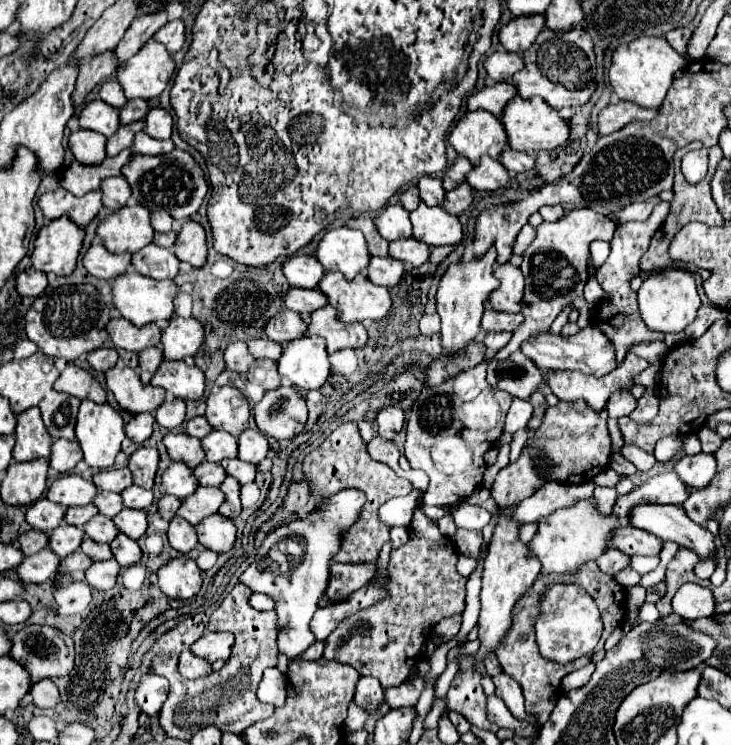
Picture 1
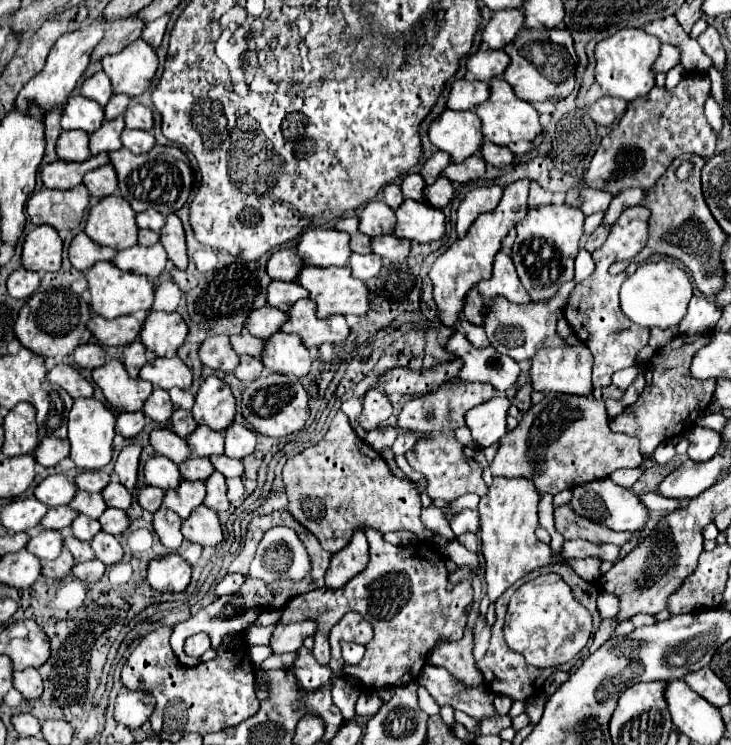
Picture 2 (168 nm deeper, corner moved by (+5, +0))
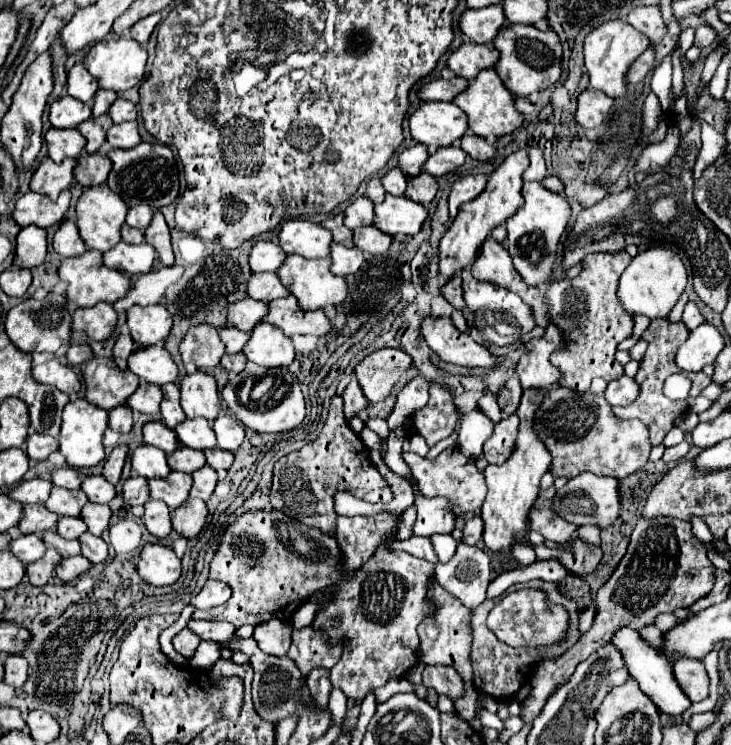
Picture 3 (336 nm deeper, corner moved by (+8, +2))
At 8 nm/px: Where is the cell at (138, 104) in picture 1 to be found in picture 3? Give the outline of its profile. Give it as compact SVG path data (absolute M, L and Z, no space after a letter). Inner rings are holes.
M98 90L96 92L96 98L94 98L94 104L92 104L92 116L100 116L100 114L106 114L108 108L112 106L112 102L116 100L116 92L112 90Z

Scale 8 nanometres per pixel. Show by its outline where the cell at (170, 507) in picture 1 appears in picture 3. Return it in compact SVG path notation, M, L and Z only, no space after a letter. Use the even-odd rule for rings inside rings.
M128 478L122 486L122 498L124 498L124 504L126 506L134 506L134 504L144 504L148 498L150 498L150 492L148 492L148 482L146 478Z

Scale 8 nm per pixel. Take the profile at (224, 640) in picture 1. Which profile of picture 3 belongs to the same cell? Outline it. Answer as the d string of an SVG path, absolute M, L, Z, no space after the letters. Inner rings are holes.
M184 628L180 634L176 634L176 638L172 640L172 646L174 646L174 650L180 654L180 656L184 656L184 658L192 658L192 654L194 654L194 650L196 650L196 646L200 644L200 638L192 632L192 630L188 630L188 628Z

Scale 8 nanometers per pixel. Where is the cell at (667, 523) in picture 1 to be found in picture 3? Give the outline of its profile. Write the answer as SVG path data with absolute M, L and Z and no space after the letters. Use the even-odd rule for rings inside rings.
M584 472L580 476L568 480L564 488L556 490L556 496L552 500L552 512L576 526L582 526L586 522L588 524L596 522L596 524L600 524L600 528L610 528L620 512L618 480L616 478L600 478L600 476Z

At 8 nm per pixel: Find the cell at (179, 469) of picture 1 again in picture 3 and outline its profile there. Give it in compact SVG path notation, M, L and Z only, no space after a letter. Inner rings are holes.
M138 446L132 454L132 468L138 476L144 478L166 478L170 474L170 466L166 462L166 454L154 446Z

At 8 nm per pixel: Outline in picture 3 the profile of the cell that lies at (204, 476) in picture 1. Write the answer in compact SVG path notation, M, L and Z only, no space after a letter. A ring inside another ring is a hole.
M180 446L178 450L174 450L168 456L168 466L172 470L180 470L180 472L192 474L194 470L198 470L198 468L204 466L204 454L200 450L192 450L192 448Z

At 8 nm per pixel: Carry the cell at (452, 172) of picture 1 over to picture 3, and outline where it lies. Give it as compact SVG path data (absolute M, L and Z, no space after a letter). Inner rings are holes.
M414 144L412 148L406 148L398 156L398 168L404 172L404 176L412 178L422 172L422 164L428 158L428 150L424 144Z

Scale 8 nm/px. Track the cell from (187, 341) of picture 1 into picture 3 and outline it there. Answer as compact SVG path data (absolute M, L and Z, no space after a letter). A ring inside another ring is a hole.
M162 304L154 306L132 306L126 312L126 324L130 336L138 346L152 346L164 342L172 328L172 316Z

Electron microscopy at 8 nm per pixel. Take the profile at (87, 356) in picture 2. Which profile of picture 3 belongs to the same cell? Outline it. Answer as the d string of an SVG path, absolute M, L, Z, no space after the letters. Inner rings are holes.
M72 344L70 350L68 350L68 354L66 354L66 358L68 358L70 366L82 364L82 362L86 362L86 360L92 358L92 348L88 344Z

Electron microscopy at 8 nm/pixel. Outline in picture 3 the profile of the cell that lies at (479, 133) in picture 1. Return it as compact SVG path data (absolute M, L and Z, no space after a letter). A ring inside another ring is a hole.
M422 102L408 120L416 142L428 146L434 154L440 146L450 146L468 130L468 118L452 102Z

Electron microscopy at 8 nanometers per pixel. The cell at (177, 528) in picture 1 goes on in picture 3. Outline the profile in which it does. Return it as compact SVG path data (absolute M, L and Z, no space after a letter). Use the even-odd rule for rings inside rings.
M148 500L144 504L144 526L150 534L158 538L166 538L172 532L170 508L160 500Z

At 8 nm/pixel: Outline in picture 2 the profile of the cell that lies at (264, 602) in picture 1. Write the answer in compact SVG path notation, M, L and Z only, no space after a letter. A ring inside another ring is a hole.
M221 596L217 598L213 604L209 604L207 608L199 610L195 616L191 616L189 620L181 622L175 626L173 634L171 634L171 648L177 654L177 658L181 660L181 664L188 667L197 666L201 659L189 657L183 652L183 644L189 636L197 634L197 632L207 632L211 638L213 648L219 646L219 636L225 634L239 634L243 632L247 626L251 626L257 616L263 612L263 608L243 608L243 612L239 616L223 616L225 606L233 600L235 596Z

